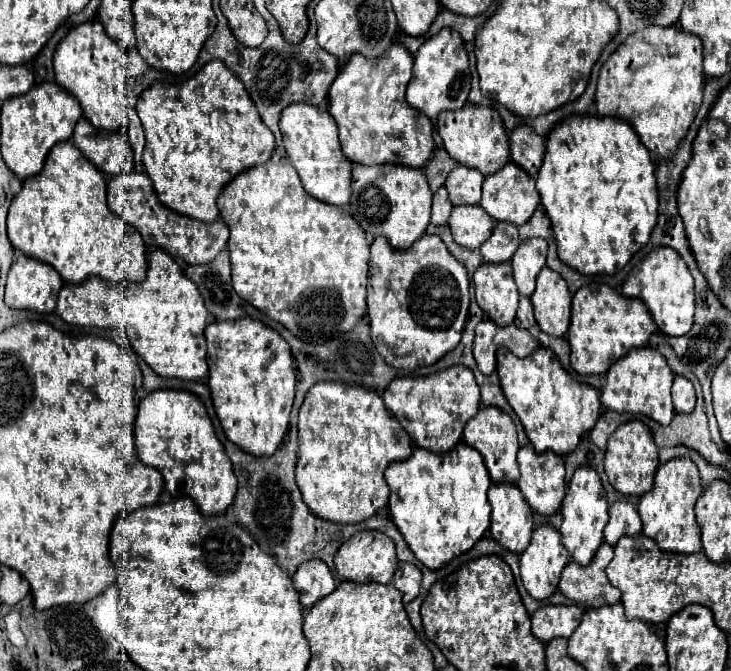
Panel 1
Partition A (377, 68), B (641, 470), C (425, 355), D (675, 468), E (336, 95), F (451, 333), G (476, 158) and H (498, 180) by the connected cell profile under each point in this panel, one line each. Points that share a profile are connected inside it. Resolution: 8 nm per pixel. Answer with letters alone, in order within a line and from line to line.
A E
B
C F
D
G
H

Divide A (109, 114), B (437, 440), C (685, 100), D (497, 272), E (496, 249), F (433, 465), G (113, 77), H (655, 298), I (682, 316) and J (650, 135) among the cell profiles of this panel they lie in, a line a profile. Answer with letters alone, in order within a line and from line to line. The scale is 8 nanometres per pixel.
A G
B
C J
D
E
F
H I

